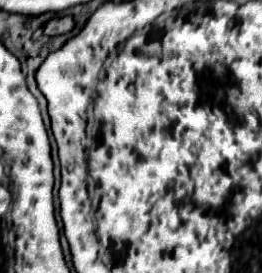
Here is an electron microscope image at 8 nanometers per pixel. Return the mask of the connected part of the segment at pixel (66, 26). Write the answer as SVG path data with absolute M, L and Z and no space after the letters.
M59 16L59 18L51 18L47 24L43 24L43 34L45 36L57 36L57 34L65 34L73 28L73 18L71 16Z

